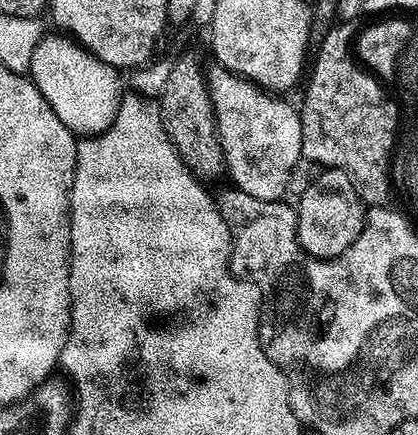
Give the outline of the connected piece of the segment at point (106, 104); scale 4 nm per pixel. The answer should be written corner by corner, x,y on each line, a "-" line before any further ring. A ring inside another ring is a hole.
62,35
43,38
36,46
29,65
29,78
40,94
50,103
58,119
78,137
104,133
117,117
118,107
125,94
121,72
97,59
83,46

